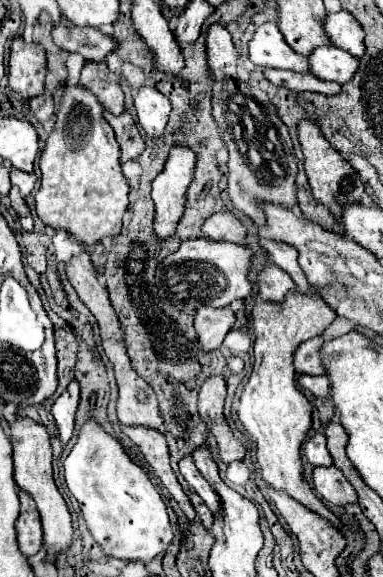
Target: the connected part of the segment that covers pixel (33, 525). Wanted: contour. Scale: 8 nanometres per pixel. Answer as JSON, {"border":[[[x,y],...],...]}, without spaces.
{"border":[[[20,492],[20,518],[16,522],[18,544],[24,556],[34,556],[42,548],[42,524],[36,504],[28,492]]]}

